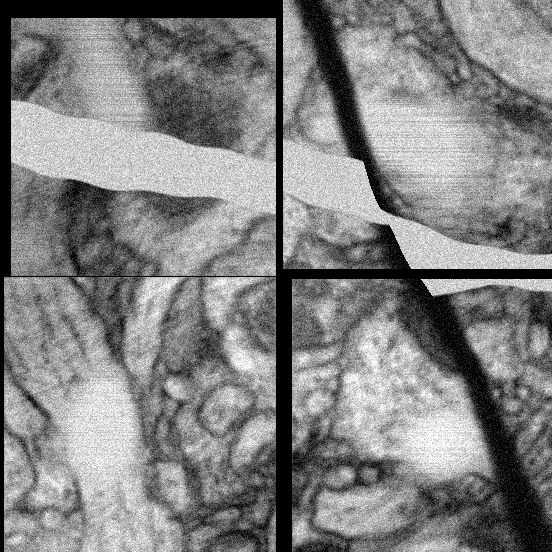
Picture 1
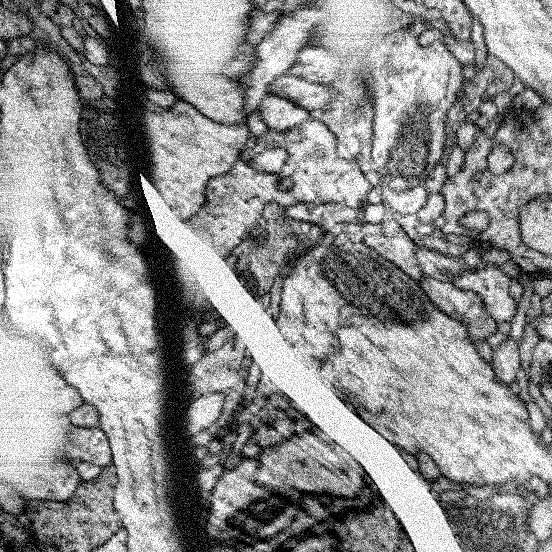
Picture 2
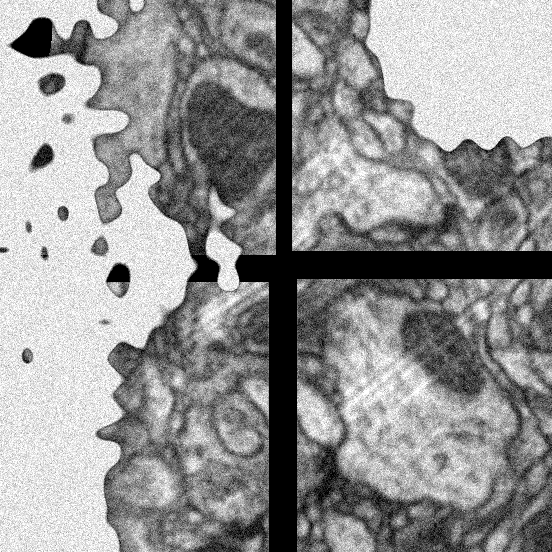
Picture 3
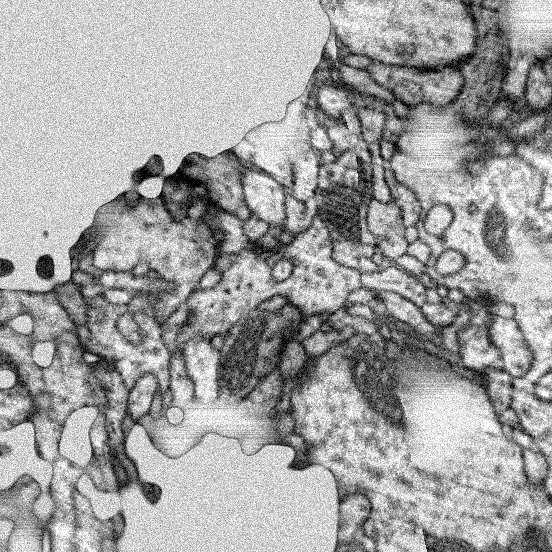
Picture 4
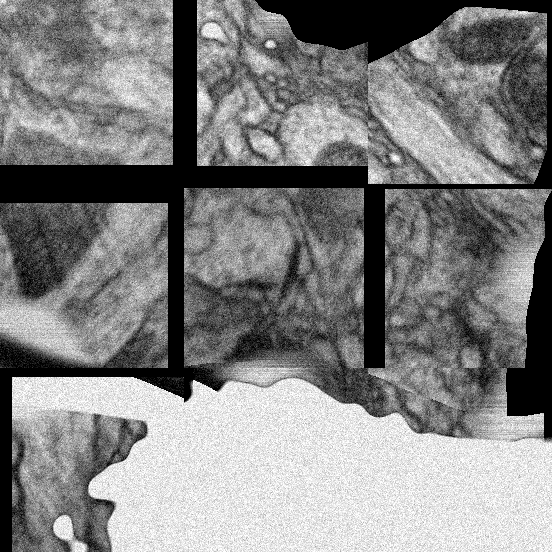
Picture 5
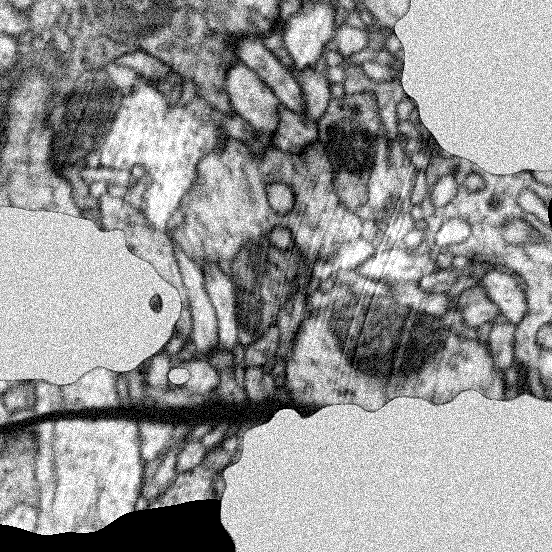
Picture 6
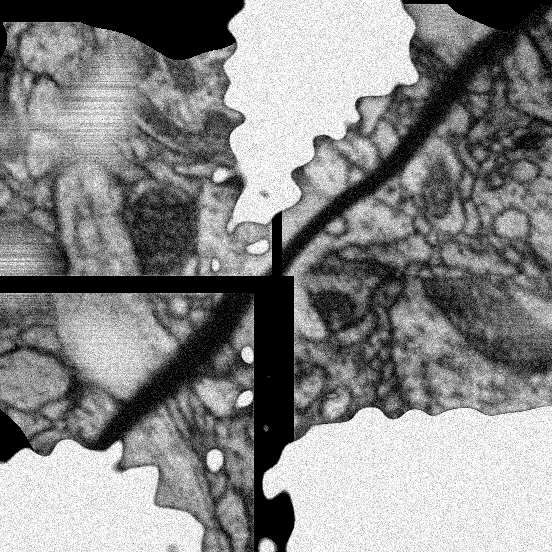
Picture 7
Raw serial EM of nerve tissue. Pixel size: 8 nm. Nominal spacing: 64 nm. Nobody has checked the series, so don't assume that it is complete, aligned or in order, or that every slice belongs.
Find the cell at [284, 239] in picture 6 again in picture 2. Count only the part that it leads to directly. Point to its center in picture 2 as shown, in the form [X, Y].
[328, 215]

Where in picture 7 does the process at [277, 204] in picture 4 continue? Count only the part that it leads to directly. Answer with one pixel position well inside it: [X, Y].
[330, 174]

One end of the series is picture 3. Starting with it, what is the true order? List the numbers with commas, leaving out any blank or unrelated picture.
3, 5, 1, 2, 7, 6, 4

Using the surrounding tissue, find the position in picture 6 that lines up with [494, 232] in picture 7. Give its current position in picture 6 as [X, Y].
[436, 238]

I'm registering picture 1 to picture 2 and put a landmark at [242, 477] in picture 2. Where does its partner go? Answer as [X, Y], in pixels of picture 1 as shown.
[304, 513]

